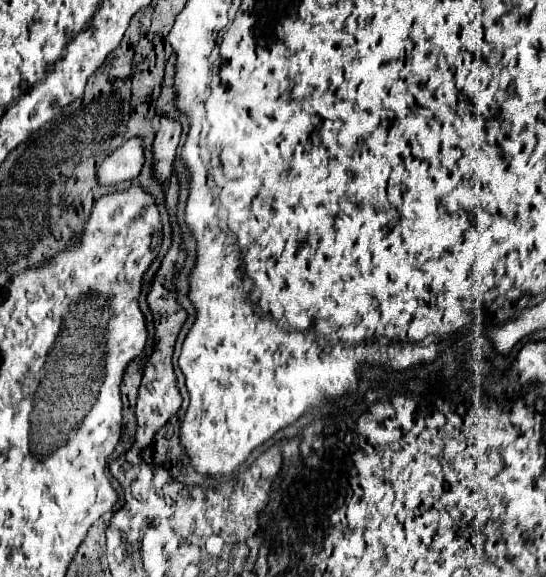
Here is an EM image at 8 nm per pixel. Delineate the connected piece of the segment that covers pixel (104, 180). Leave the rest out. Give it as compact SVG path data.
M139 138L121 144L109 158L101 164L97 172L97 184L101 188L111 188L115 184L127 184L137 178L143 166L143 146Z

